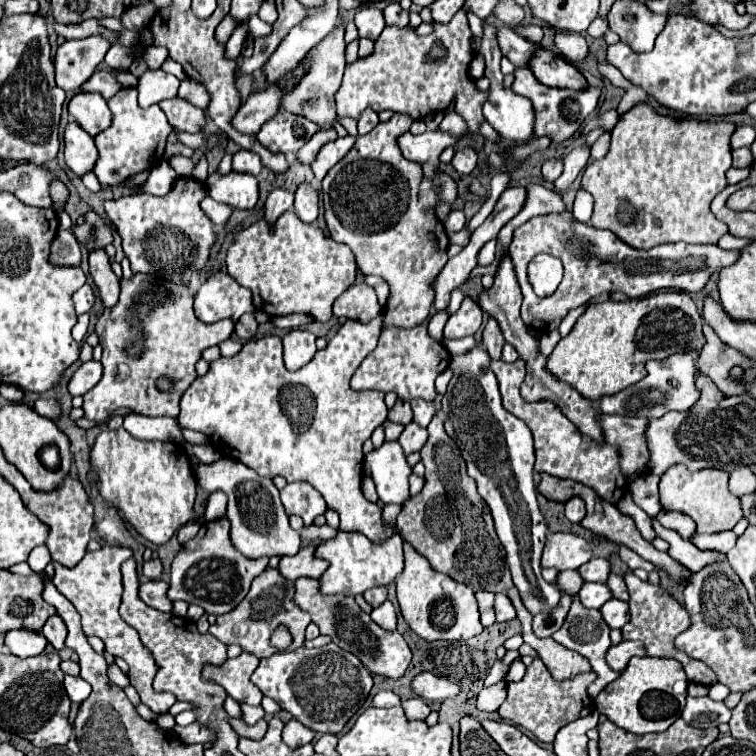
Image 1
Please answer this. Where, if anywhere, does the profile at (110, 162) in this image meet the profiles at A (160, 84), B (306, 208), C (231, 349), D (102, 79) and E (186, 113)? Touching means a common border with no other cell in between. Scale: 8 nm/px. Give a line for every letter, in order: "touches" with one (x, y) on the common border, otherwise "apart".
A: touches (139, 104)
B: apart
C: apart
D: touches (115, 94)
E: touches (166, 117)

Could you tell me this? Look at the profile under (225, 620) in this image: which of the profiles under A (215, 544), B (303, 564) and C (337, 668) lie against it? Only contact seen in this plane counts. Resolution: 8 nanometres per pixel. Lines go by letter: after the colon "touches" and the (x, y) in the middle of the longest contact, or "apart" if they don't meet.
A: touches (246, 593)
B: touches (284, 576)
C: touches (276, 647)

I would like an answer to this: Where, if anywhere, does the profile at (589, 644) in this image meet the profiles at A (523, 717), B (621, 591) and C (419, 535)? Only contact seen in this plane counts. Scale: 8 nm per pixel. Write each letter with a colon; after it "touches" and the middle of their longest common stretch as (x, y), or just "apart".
A: touches (589, 684)
B: apart
C: touches (573, 650)

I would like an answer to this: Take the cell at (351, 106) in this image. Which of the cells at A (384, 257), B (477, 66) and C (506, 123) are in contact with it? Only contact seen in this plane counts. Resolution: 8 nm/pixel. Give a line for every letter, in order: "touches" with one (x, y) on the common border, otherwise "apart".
A: touches (404, 113)
B: touches (468, 69)
C: touches (483, 106)

